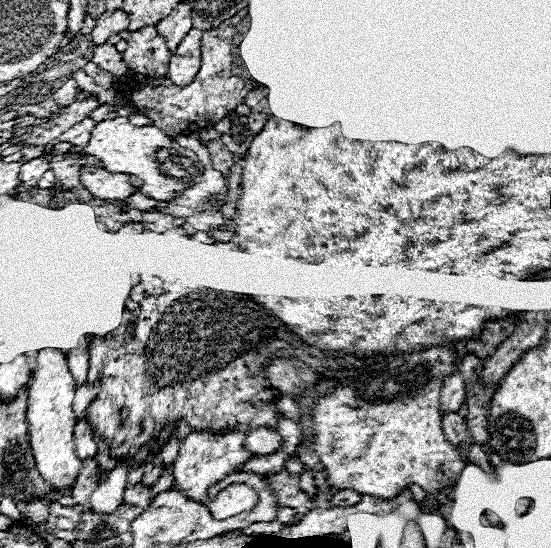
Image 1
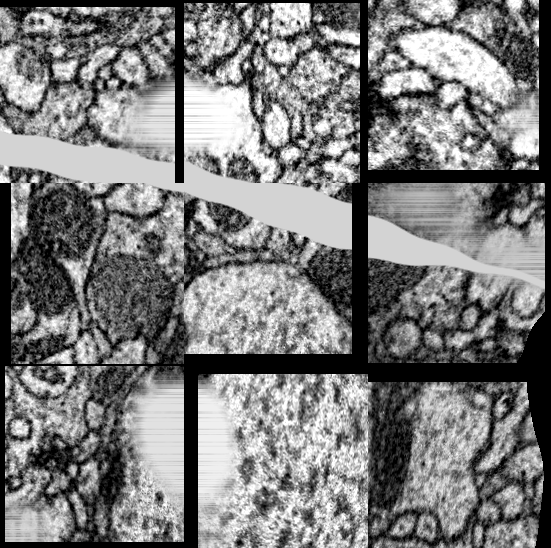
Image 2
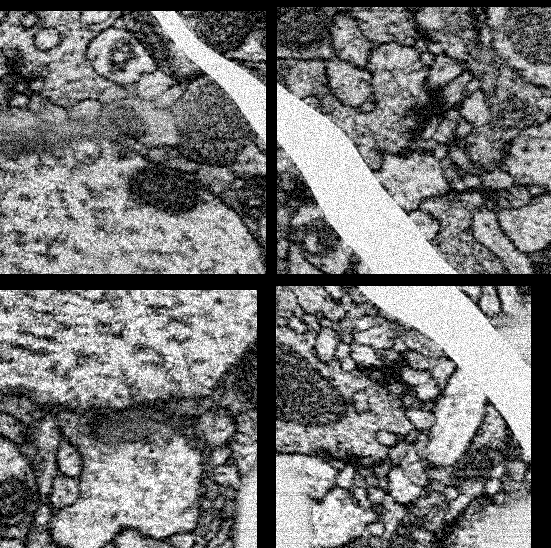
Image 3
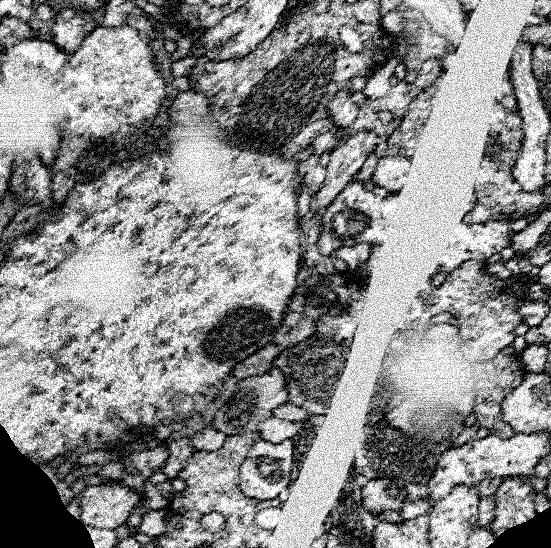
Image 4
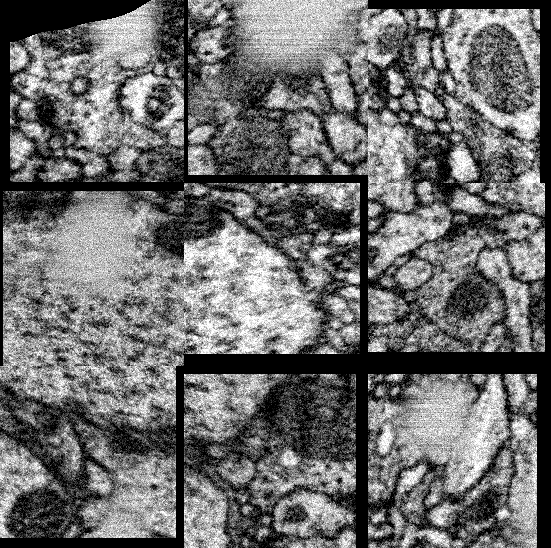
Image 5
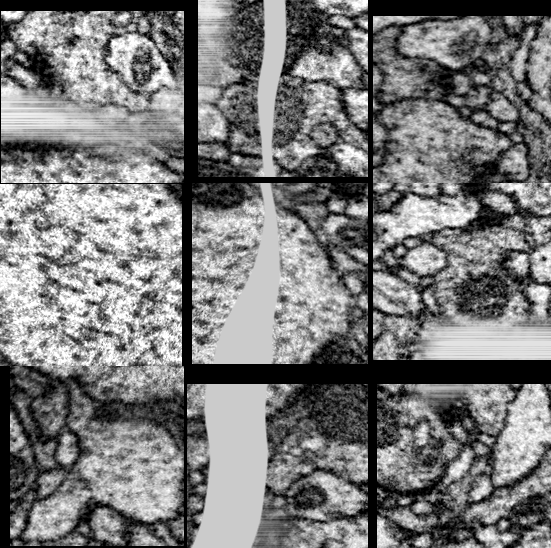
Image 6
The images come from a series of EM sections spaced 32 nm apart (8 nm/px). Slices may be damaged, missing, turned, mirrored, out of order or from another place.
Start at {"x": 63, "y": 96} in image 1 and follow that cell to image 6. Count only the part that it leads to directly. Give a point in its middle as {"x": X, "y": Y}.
{"x": 514, "y": 164}

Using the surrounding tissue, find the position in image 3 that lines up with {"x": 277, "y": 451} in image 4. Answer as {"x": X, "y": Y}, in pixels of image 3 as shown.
{"x": 138, "y": 66}

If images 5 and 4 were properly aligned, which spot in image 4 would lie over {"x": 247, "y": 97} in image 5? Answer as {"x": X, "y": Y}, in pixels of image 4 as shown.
{"x": 381, "y": 431}

